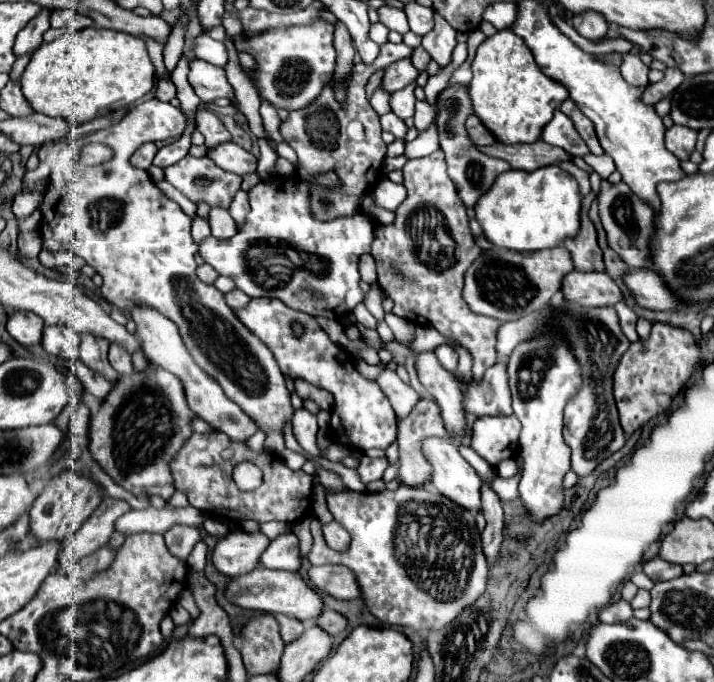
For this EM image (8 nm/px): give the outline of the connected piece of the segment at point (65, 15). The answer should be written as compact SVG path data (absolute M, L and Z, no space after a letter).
M61 9L61 11L55 11L51 13L51 27L67 27L67 29L83 29L85 25L89 27L93 21L87 17L81 17L77 11L71 11L71 9Z

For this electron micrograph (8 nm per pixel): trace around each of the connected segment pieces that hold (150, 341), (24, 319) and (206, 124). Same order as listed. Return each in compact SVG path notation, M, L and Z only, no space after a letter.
M137 303L131 309L131 317L137 323L137 335L139 335L139 341L141 341L141 347L145 351L145 355L151 361L155 361L157 365L161 365L163 369L175 373L183 381L183 385L187 389L187 401L189 401L191 409L203 421L207 421L213 429L229 435L235 441L247 441L257 429L255 421L247 413L243 413L243 409L239 409L239 405L235 405L223 393L223 389L219 389L219 383L215 383L199 365L195 365L195 361L191 361L191 355L187 353L187 347L181 341L177 325L171 319L167 319L163 313L159 313L157 309L153 309L149 305L143 305L143 303Z
M15 311L13 315L9 315L7 319L7 331L9 335L21 343L23 347L31 347L41 343L41 333L43 333L43 319L35 313L27 313L27 311Z
M203 109L197 111L197 129L203 133L207 149L215 149L225 141L231 141L231 133L223 127L223 123L213 113L207 113Z

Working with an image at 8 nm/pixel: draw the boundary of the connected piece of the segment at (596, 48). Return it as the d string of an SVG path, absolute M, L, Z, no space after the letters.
M553 17L553 21L555 21L555 25L565 33L565 35L569 35L571 37L571 41L575 43L575 45L579 45L583 51L587 51L587 53L591 53L591 55L607 55L607 53L627 53L627 51L631 51L633 49L633 43L631 41L627 41L627 39L603 39L603 41L589 41L589 39L585 39L585 37L581 37L569 23L565 23L563 19L559 19L559 17Z

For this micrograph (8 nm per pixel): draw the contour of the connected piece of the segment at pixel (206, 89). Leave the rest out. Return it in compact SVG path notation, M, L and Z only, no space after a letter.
M193 59L189 63L187 81L203 103L211 103L217 97L227 97L227 99L233 97L233 89L225 77L225 71L207 61Z

